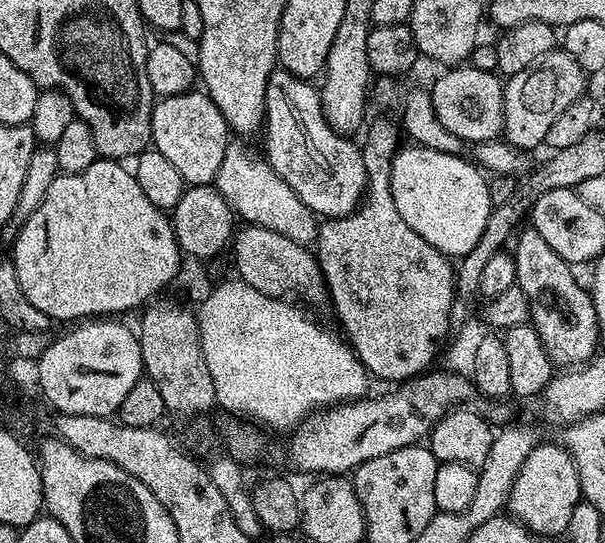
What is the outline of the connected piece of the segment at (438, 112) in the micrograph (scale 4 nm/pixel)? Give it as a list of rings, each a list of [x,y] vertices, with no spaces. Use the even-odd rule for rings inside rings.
[[[453,65],[431,86],[435,115],[455,137],[472,145],[502,138],[505,129],[505,85],[500,74],[475,69],[471,65]]]

